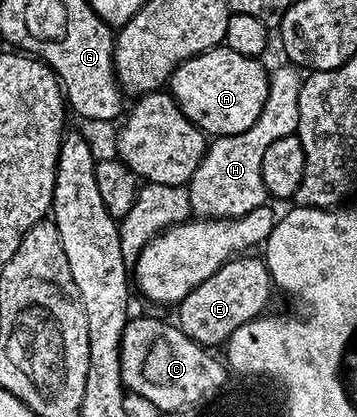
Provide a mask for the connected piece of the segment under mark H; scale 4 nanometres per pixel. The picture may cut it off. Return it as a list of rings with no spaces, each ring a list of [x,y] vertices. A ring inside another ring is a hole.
[[[294,66],[287,68],[271,68],[267,81],[269,82],[269,94],[265,100],[265,106],[253,126],[241,134],[232,136],[216,136],[207,145],[207,152],[203,160],[197,166],[193,178],[186,185],[187,193],[191,199],[191,210],[196,217],[210,218],[212,220],[232,220],[238,216],[249,214],[251,210],[257,210],[263,204],[268,203],[269,195],[265,182],[262,180],[262,159],[265,150],[279,138],[286,135],[296,135],[299,131],[299,95],[304,77],[300,69]]]

